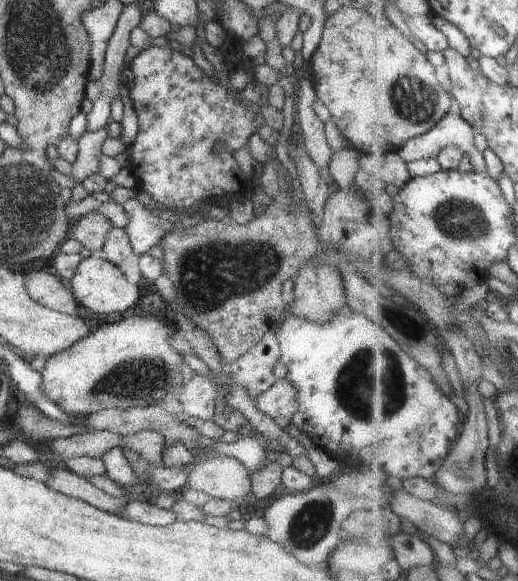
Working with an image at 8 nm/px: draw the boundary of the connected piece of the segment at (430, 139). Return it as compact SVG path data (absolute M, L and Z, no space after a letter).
M448 114L437 127L416 139L410 139L400 154L411 164L424 159L438 159L446 147L460 147L470 157L474 171L486 172L489 166L485 151L476 146L474 124L463 114Z

